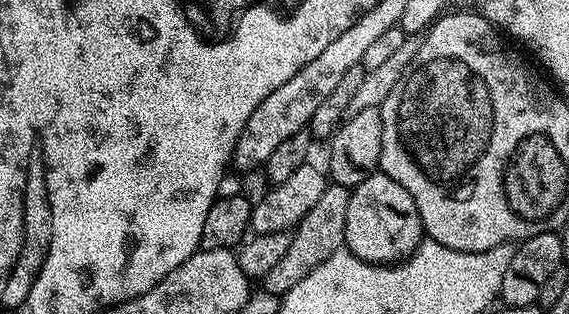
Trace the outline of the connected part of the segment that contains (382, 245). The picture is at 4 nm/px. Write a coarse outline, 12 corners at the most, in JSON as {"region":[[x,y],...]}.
{"region":[[375,172],[350,190],[345,249],[397,264],[424,240],[416,200]]}

